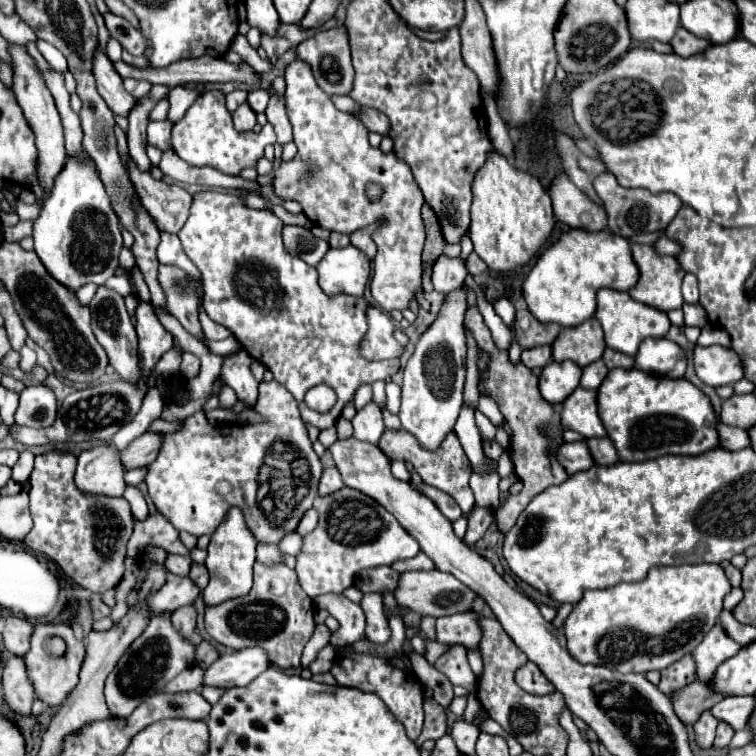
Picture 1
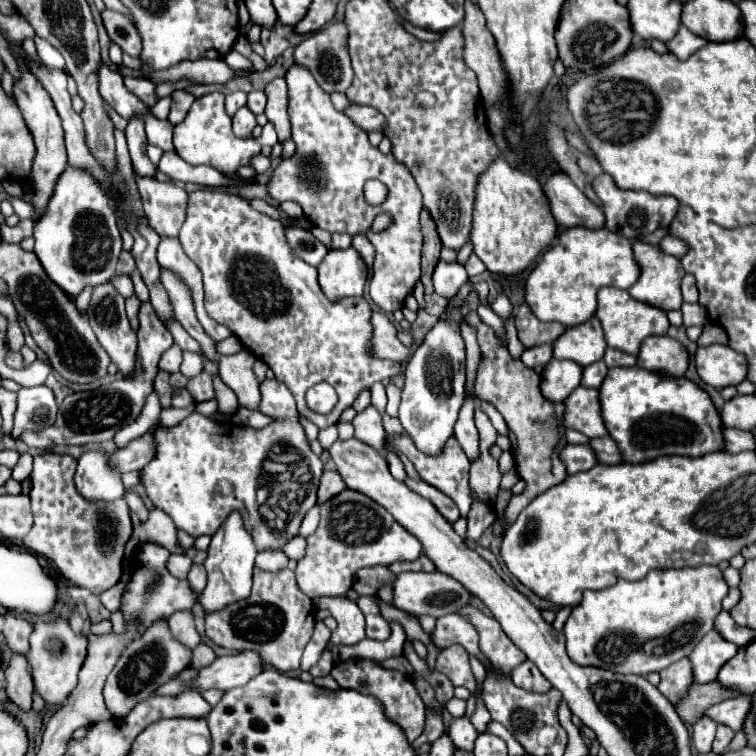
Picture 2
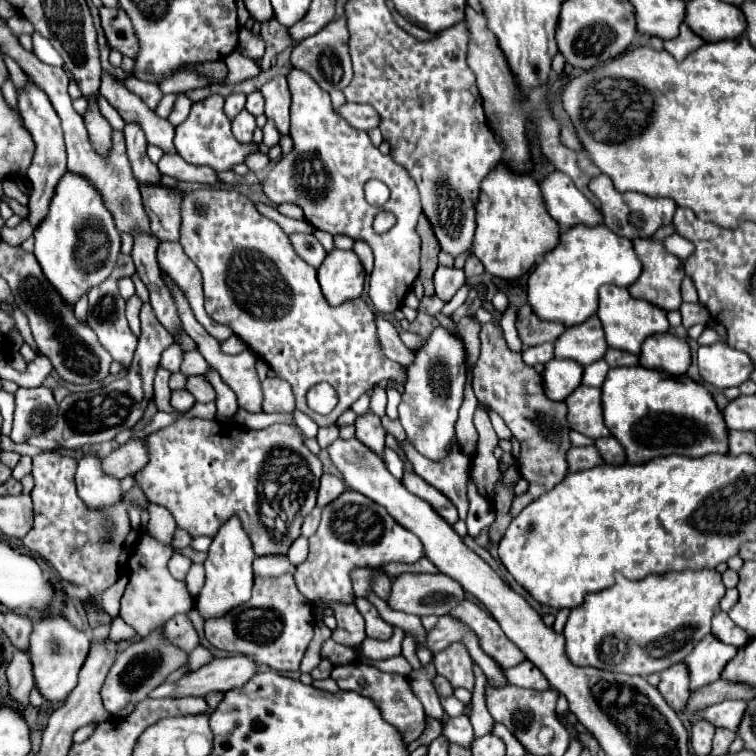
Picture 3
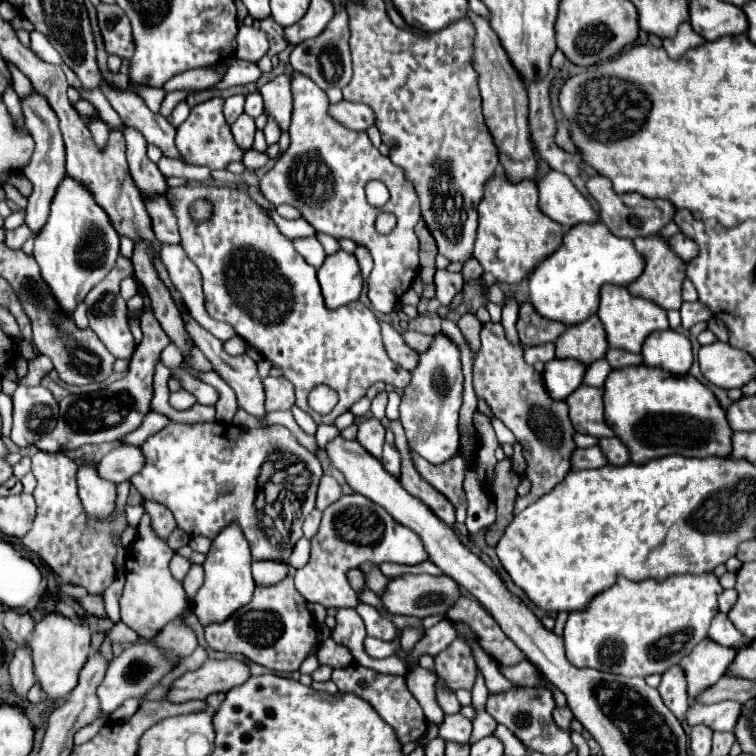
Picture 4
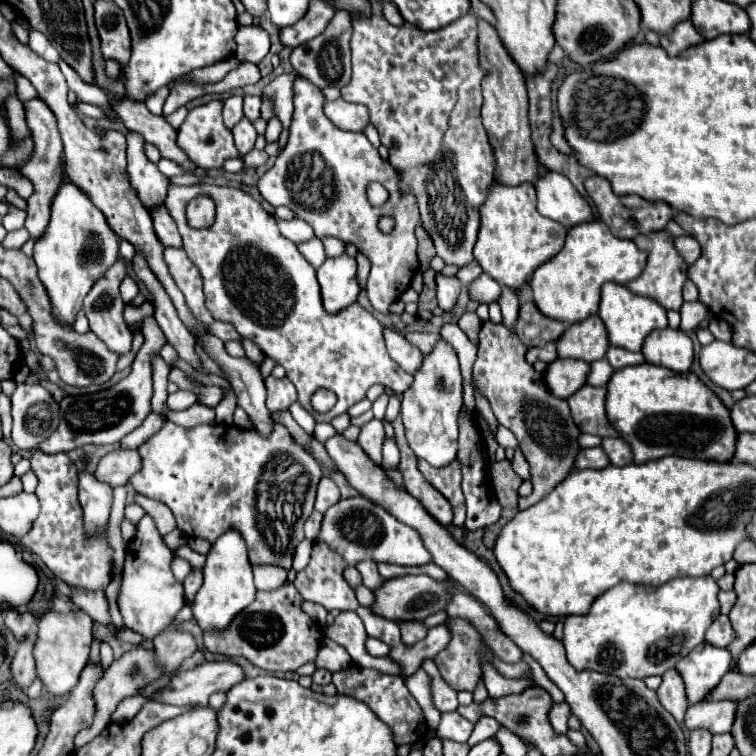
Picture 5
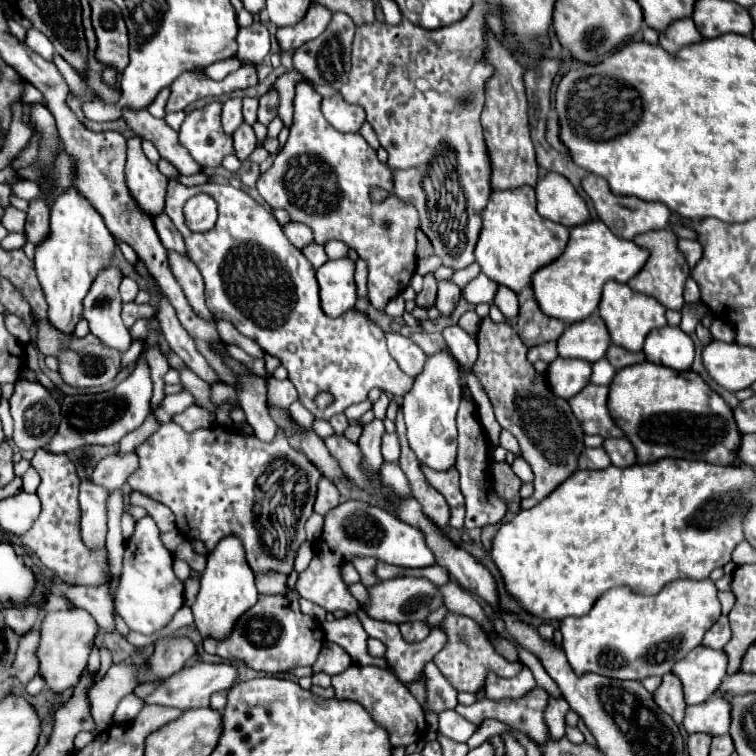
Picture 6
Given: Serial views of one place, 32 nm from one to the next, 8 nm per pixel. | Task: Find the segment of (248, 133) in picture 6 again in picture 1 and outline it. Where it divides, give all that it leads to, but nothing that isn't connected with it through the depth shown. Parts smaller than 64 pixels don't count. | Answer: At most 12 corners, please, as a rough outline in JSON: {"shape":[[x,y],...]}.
{"shape":[[248,104],[234,112],[236,132],[256,126],[256,114]]}

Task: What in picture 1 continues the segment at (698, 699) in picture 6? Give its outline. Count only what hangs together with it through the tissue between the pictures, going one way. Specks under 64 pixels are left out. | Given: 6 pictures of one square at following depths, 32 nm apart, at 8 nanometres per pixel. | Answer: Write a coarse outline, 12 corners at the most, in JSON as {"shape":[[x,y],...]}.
{"shape":[[714,626],[692,652],[696,680],[710,682],[742,646]]}

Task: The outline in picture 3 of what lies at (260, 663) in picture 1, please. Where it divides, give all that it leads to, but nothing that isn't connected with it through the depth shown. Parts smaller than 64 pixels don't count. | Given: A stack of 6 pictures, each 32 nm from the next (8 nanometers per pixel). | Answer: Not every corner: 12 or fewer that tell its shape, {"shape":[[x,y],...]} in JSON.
{"shape":[[250,656],[214,658],[176,682],[176,696],[228,692],[256,672]]}

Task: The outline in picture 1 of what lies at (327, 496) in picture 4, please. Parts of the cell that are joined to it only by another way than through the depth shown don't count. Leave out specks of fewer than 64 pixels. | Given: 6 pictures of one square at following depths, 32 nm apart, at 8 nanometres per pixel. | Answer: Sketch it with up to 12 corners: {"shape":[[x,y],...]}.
{"shape":[[326,468],[318,496],[338,492],[344,482],[336,468]]}

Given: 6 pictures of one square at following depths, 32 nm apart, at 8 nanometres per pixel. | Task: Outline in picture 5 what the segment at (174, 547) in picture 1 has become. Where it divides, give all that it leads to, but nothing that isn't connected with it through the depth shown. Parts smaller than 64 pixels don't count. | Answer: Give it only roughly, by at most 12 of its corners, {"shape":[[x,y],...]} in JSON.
{"shape":[[134,496],[134,502],[154,518],[160,534],[176,528],[168,506]]}

